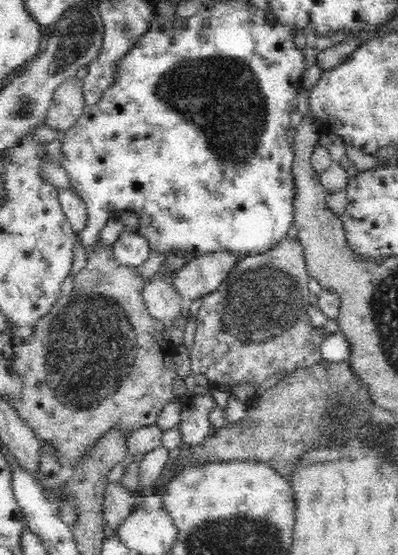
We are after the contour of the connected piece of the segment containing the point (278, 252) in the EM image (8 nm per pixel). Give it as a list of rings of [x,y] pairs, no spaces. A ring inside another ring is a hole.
[[[284,237],[277,246],[265,253],[240,257],[234,268],[226,275],[226,280],[223,280],[222,284],[217,289],[214,289],[214,292],[201,297],[202,304],[195,316],[197,322],[196,336],[193,339],[193,347],[190,350],[192,372],[195,375],[204,374],[208,379],[209,386],[222,384],[222,386],[232,387],[236,386],[236,384],[242,384],[242,382],[260,386],[260,384],[264,384],[268,380],[268,376],[281,374],[285,378],[296,371],[307,369],[314,366],[314,364],[318,364],[318,362],[322,362],[321,344],[330,334],[324,328],[316,329],[311,326],[307,310],[310,304],[317,303],[318,295],[311,294],[308,291],[308,282],[308,268],[303,255],[303,246],[298,240],[294,241],[294,239]]]

